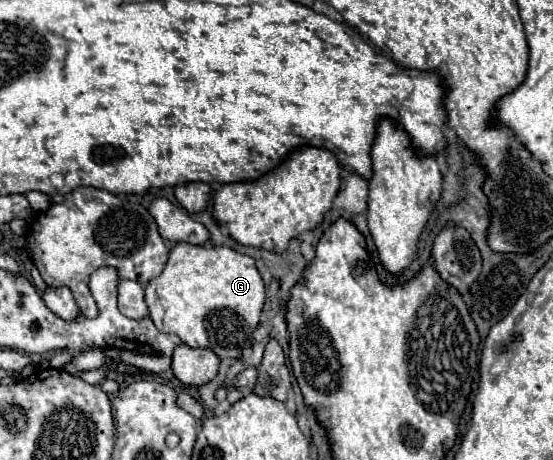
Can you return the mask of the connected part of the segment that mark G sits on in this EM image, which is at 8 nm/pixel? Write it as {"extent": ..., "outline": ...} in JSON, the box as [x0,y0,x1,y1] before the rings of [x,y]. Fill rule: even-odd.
{"extent":[145,243,265,359],"outline":[[[177,243],[163,273],[145,285],[145,303],[159,331],[177,335],[189,347],[207,347],[221,359],[241,359],[259,325],[265,287],[251,257],[231,247]]]}

